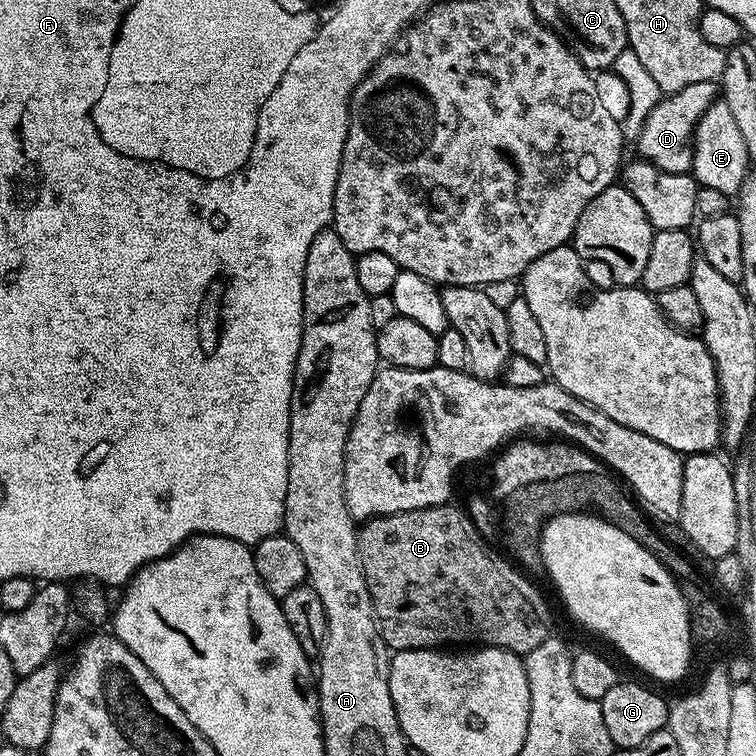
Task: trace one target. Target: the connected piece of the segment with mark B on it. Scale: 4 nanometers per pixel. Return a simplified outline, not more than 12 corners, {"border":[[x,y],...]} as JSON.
{"border":[[455,503],[356,548],[389,649],[548,639],[548,604]]}

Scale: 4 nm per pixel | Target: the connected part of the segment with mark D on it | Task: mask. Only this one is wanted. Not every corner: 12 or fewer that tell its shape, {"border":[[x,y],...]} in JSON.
{"border":[[717,81],[665,95],[634,140],[639,159],[691,173],[696,123]]}

